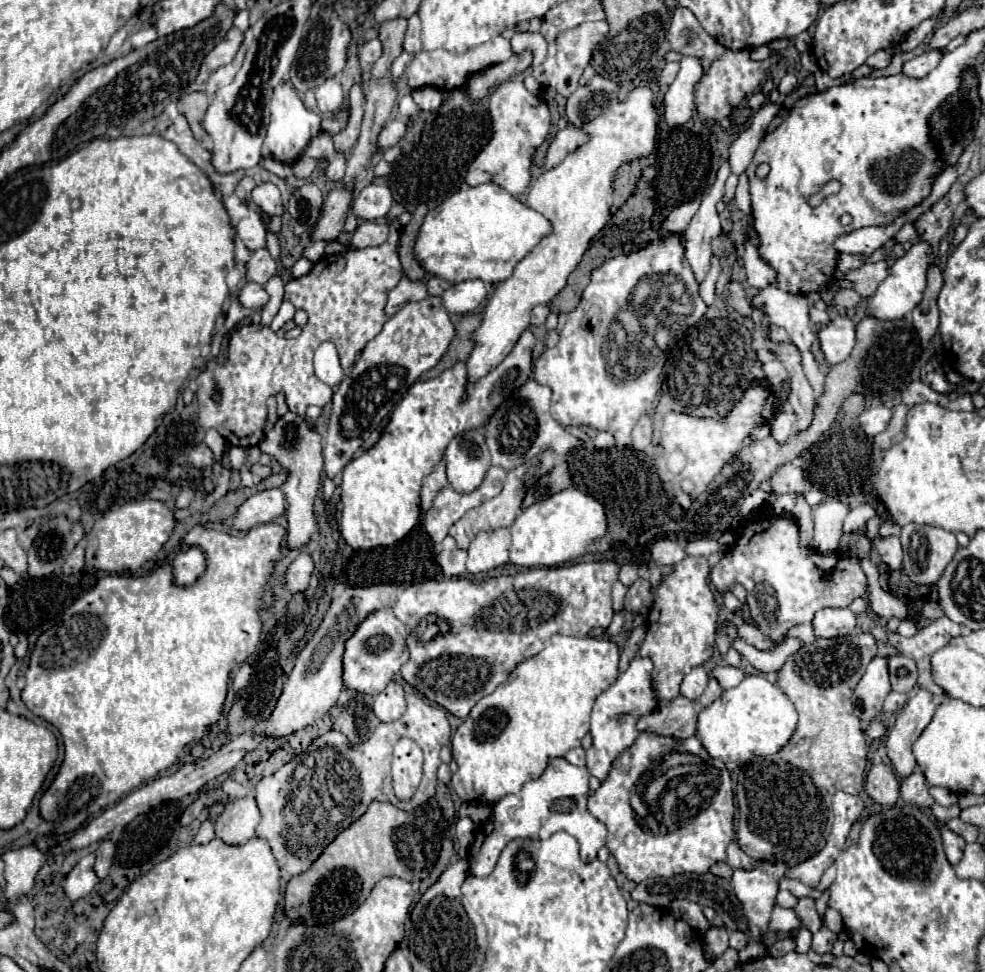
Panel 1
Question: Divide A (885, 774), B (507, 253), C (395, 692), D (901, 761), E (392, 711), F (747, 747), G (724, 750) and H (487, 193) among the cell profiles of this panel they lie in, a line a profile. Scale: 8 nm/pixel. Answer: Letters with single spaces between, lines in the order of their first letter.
A
B H
C E
D
F G

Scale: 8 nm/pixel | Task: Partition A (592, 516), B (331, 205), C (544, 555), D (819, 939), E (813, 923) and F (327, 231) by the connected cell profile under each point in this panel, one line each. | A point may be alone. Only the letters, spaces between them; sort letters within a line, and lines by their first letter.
A C
B F
D
E

